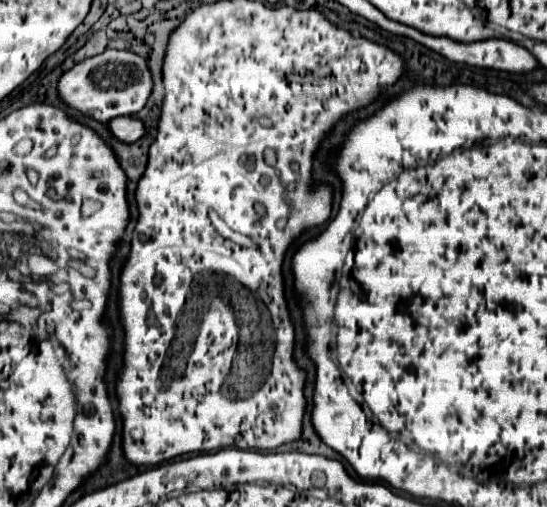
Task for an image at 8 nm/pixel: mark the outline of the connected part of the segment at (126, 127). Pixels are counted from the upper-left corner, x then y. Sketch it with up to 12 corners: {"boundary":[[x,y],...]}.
{"boundary":[[115,117],[107,129],[117,141],[133,143],[145,133],[135,117]]}

